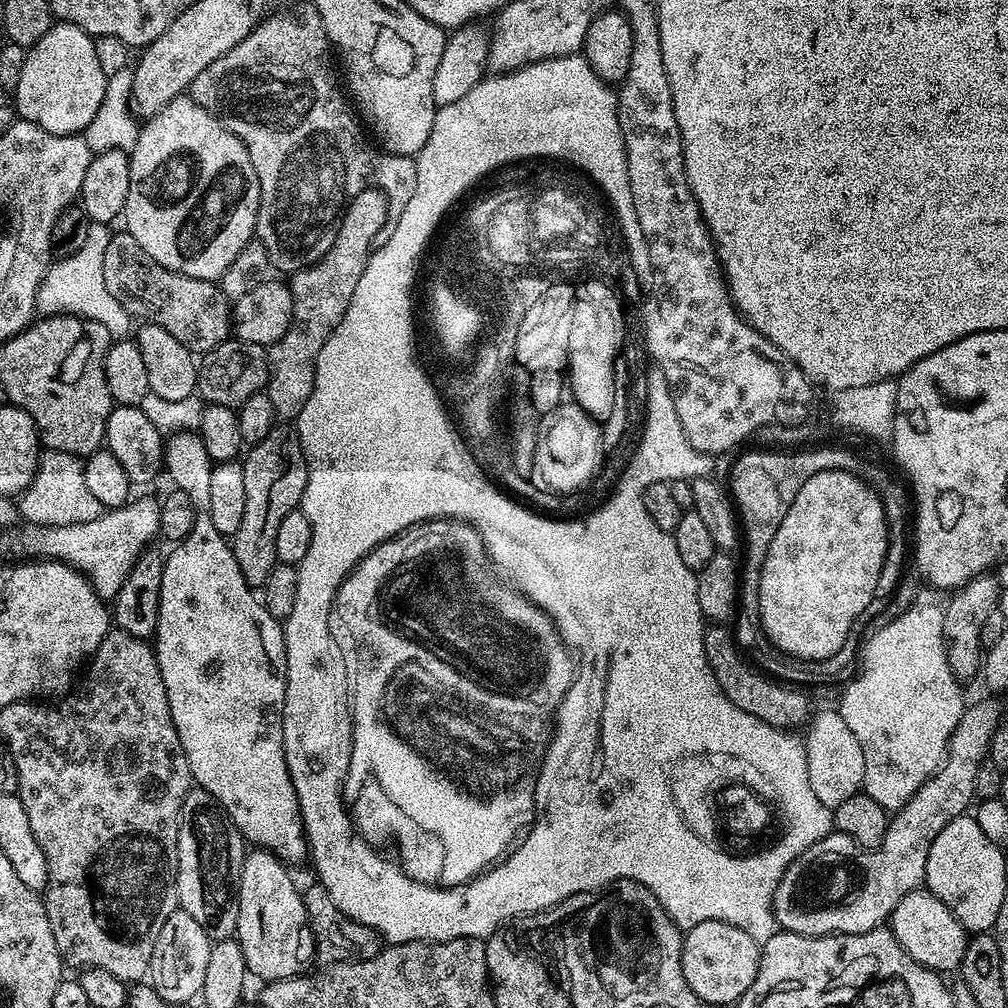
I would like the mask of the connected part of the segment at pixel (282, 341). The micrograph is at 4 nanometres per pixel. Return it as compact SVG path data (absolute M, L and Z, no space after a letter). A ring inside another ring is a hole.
M378 188L362 189L348 203L348 207L344 209L344 214L340 217L340 229L336 232L330 250L326 250L326 254L317 264L302 268L291 277L292 318L294 323L291 328L286 330L286 334L282 334L282 338L278 338L276 344L267 349L268 386L266 391L270 402L274 402L277 417L289 416L289 418L295 418L299 416L302 406L306 406L306 398L310 398L314 386L318 354L330 338L332 331L342 322L342 318L350 306L350 298L354 298L354 290L358 287L358 281L362 279L368 260L372 256L379 234L383 228L387 227L389 227L389 223L386 194Z

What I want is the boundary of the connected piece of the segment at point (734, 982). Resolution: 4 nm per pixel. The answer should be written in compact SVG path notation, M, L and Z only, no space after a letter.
M711 920L687 929L682 939L682 972L701 1005L735 1005L746 994L746 990L750 990L758 974L762 948L754 938L750 938L750 934L746 934L746 930L733 924Z

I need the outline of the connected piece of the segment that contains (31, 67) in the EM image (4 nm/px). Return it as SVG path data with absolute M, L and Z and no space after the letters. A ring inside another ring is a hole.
M53 23L48 33L41 38L38 43L25 51L22 70L24 72L18 74L18 86L14 89L14 112L19 119L31 120L34 126L38 126L42 130L46 130L55 136L74 136L83 133L84 128L90 126L90 118L94 118L94 114L98 114L98 106L102 106L102 94L106 94L106 82L108 81L108 77L102 74L102 66L98 63L96 41L93 37L89 36L87 32L82 31L81 28L73 24Z

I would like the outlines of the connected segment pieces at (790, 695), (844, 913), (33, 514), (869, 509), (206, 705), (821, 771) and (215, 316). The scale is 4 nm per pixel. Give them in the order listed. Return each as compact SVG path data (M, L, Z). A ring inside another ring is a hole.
M712 626L705 631L704 649L706 658L710 662L710 670L714 670L714 678L726 694L726 698L730 698L734 706L757 716L762 722L785 730L799 729L799 724L803 725L810 716L808 700L800 693L803 691L792 686L785 686L753 667L746 659L740 645L736 643L735 635L729 629L727 632L724 628L727 627Z
M988 699L992 700L980 700L977 704L969 703L967 707L965 707L964 717L960 719L958 726L954 730L954 734L950 738L948 752L944 756L940 767L937 768L936 773L904 803L903 808L889 819L888 833L884 835L884 841L880 843L879 848L875 850L859 848L851 838L843 836L841 832L833 830L828 833L826 838L822 838L817 844L807 848L807 850L784 871L784 876L778 882L776 894L772 899L772 913L776 916L777 925L779 925L783 931L797 932L803 936L841 936L842 934L862 934L863 932L869 932L870 930L881 927L881 925L891 917L892 911L896 909L898 902L902 902L902 898L906 898L906 894L917 891L917 889L925 883L926 858L930 858L930 846L934 846L934 838L938 838L938 834L942 834L942 826L946 826L950 823L954 817L965 815L965 813L973 807L974 801L977 799L977 794L974 790L974 782L978 782L978 770L988 760L988 749L992 746L992 739L996 736L996 729L1001 727L1002 724L1002 720L1000 720L1000 704L996 701L999 699Z
M47 449L40 457L39 468L29 486L18 500L19 515L27 522L40 525L81 525L101 516L104 509L98 498L87 489L84 468L79 457Z
M822 470L822 474L814 474L814 478L809 478L806 481L806 486L802 486L802 490L798 490L798 498L794 498L794 502L790 504L790 510L786 510L786 518L782 518L782 526L778 526L778 534L774 534L774 542L770 542L770 550L766 554L766 562L762 568L762 578L760 579L760 617L762 618L762 626L764 627L764 635L772 640L772 645L781 650L788 656L797 656L799 660L825 660L830 658L841 646L848 641L853 635L852 627L856 624L856 619L867 610L872 604L872 599L877 599L878 593L878 574L882 574L882 566L884 559L888 553L888 523L884 517L884 507L878 498L878 494L865 480L855 476L853 472L843 472L842 470Z
M197 516L194 530L190 530L190 534L185 540L179 541L175 545L176 548L172 553L167 553L164 562L164 573L162 574L162 590L160 591L160 609L158 610L158 626L156 627L156 634L154 637L154 651L156 654L156 661L162 670L162 682L166 682L166 698L170 702L170 714L174 718L174 726L178 730L178 738L182 742L182 750L186 750L186 758L190 762L190 770L192 771L192 779L199 787L206 789L208 793L213 796L216 801L220 803L224 813L232 820L232 825L240 831L240 835L244 837L249 845L256 848L264 848L267 852L273 854L282 861L293 862L292 860L300 860L309 855L308 842L304 834L304 820L300 816L300 807L298 806L298 792L294 790L294 781L290 778L290 770L286 762L286 754L284 753L284 699L286 698L286 646L284 645L284 630L281 621L274 619L267 610L264 609L263 603L258 599L257 593L248 587L246 578L242 578L242 570L238 570L238 562L234 558L229 541L219 532L214 530L214 522L210 522L208 516Z
M839 710L820 712L815 716L816 713L807 725L809 728L808 736L806 735L810 786L818 797L818 802L835 810L842 802L846 802L846 798L857 795L863 789L866 758L862 754L858 738L854 738L854 730L846 726L846 718L842 718Z
M120 230L120 233L109 235L106 254L102 258L102 279L106 281L106 290L110 290L111 296L118 301L118 306L126 310L129 317L137 321L157 324L162 330L174 334L182 346L186 346L194 354L203 354L214 350L221 342L229 339L230 336L230 301L220 291L219 283L210 280L199 280L178 274L150 258L142 246L127 230Z

